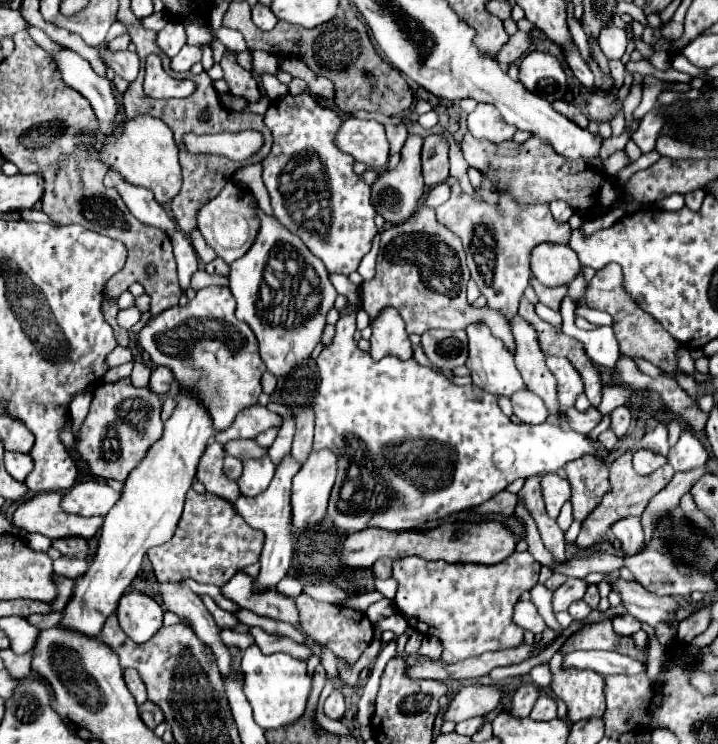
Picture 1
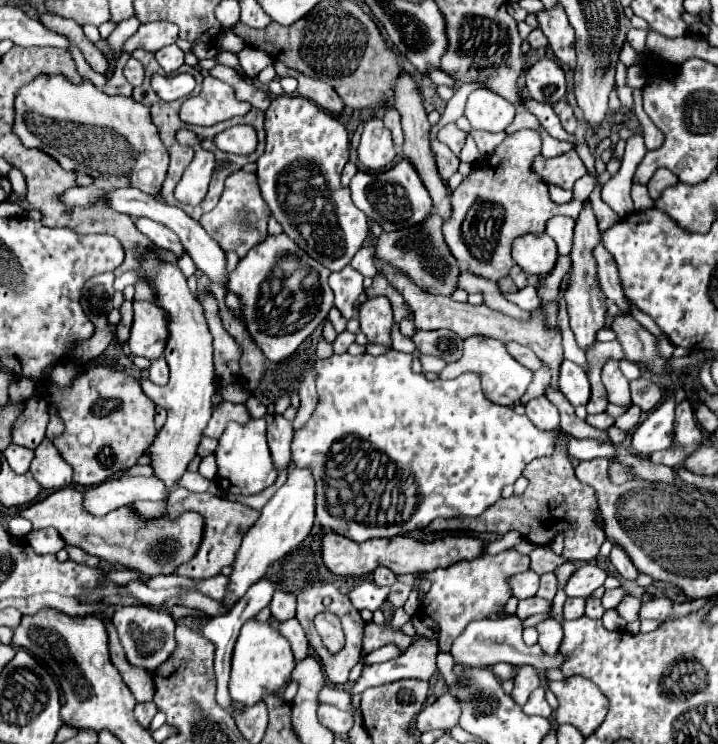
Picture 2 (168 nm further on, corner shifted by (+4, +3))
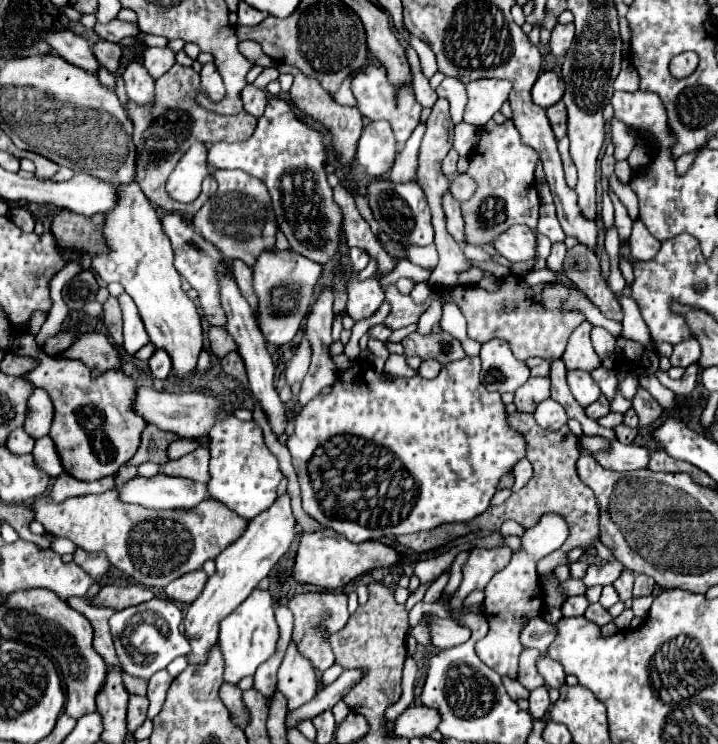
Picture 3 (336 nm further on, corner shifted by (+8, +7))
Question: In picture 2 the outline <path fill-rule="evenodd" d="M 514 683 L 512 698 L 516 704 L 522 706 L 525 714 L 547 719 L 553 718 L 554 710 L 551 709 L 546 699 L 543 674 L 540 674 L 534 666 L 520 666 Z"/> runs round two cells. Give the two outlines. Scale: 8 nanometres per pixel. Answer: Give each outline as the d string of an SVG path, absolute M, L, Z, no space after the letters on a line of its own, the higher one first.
M520 666L514 678L514 683L512 698L516 704L523 706L527 703L529 695L533 693L537 687L544 684L543 674L540 674L534 666Z
M540 685L529 695L527 703L522 706L523 712L527 715L537 715L543 718L553 718L554 710L551 709L546 699L546 686Z

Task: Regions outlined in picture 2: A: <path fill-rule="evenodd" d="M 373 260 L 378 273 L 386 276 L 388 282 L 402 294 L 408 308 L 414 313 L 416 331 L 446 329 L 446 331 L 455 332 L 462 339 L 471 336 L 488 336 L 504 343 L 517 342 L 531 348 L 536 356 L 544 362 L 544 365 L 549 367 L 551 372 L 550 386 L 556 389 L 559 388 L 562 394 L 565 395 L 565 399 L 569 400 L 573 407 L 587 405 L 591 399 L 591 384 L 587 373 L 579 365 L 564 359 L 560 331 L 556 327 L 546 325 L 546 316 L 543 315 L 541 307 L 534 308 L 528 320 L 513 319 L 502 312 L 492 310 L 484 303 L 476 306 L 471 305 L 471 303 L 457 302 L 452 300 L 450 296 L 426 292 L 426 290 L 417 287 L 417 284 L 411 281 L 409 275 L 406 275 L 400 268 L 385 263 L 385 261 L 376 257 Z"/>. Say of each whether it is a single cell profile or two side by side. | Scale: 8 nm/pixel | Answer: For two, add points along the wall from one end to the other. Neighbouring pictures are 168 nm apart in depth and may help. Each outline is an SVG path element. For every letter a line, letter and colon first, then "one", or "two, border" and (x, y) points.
A: two, border (564, 359), (560, 363), (557, 373), (557, 385), (559, 387)

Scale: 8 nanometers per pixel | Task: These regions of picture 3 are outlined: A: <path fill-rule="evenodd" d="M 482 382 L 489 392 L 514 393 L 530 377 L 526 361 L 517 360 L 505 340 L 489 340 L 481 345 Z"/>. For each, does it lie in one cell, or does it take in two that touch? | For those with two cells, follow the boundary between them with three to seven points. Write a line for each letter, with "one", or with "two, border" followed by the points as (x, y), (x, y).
A: one

